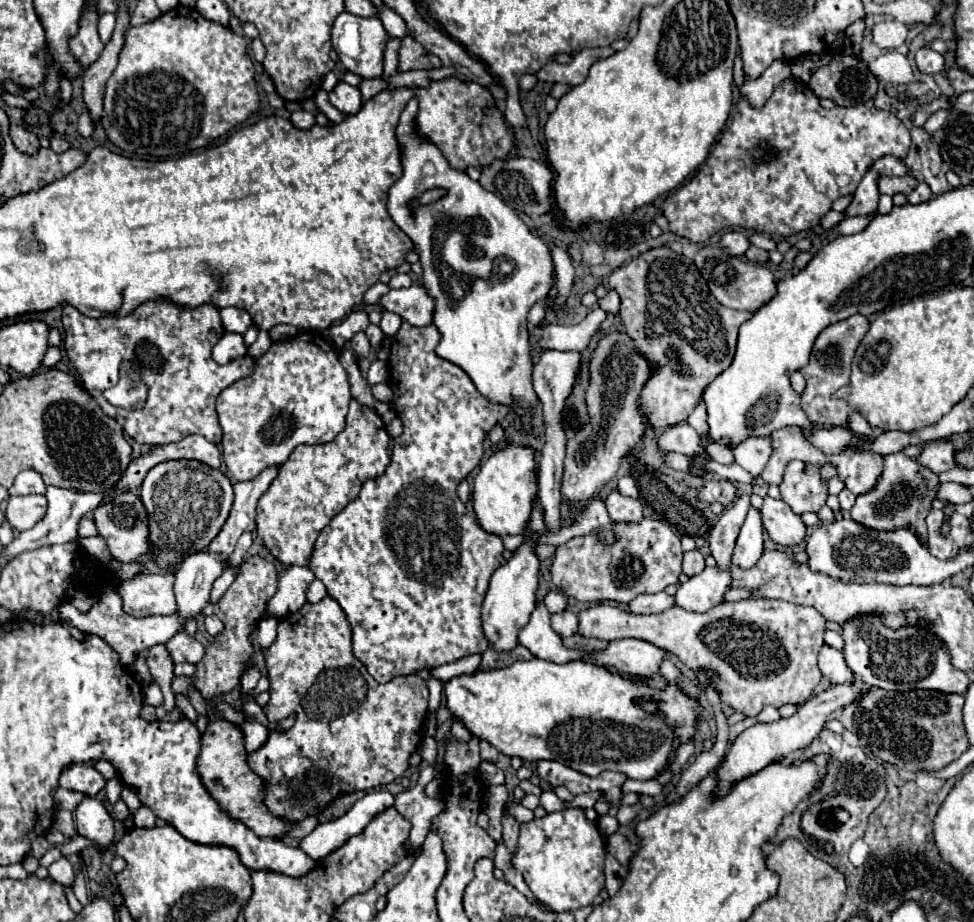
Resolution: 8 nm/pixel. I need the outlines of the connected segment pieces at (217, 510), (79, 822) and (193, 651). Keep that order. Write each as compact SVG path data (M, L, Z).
M176 459L158 463L146 473L140 497L150 517L150 555L162 567L172 567L182 559L182 555L206 549L218 535L230 513L234 491L232 481L222 471L200 461Z
M84 799L76 811L76 831L78 835L90 839L96 851L106 851L114 839L114 821L106 807L96 799Z
M178 631L164 647L174 663L198 663L204 657L204 647L186 631Z

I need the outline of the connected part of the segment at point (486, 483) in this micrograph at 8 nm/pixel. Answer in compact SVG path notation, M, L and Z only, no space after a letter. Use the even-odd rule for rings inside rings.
M506 447L496 451L478 471L474 477L474 491L472 491L472 507L476 513L478 525L498 537L504 535L518 535L524 531L526 519L530 515L532 497L538 493L536 483L536 463L534 451L522 447Z

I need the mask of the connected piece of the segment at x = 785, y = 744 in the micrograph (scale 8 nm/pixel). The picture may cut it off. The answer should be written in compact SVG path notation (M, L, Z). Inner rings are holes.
M830 685L824 693L812 697L804 705L798 707L798 713L788 719L778 719L770 725L758 723L744 733L736 737L736 741L730 745L724 761L720 763L720 787L728 787L732 779L744 779L744 775L754 775L760 771L760 767L768 767L768 763L776 763L776 759L790 759L794 751L804 749L812 743L812 739L822 731L826 719L832 711L842 709L844 705L852 703L856 699L858 691L854 685Z

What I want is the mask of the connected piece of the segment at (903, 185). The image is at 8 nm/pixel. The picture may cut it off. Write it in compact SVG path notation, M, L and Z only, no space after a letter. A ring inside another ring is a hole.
M882 175L880 183L878 183L878 191L884 193L884 195L896 195L896 193L908 195L916 185L918 185L918 181L910 179L910 175L904 175L904 177L886 177L886 175Z

